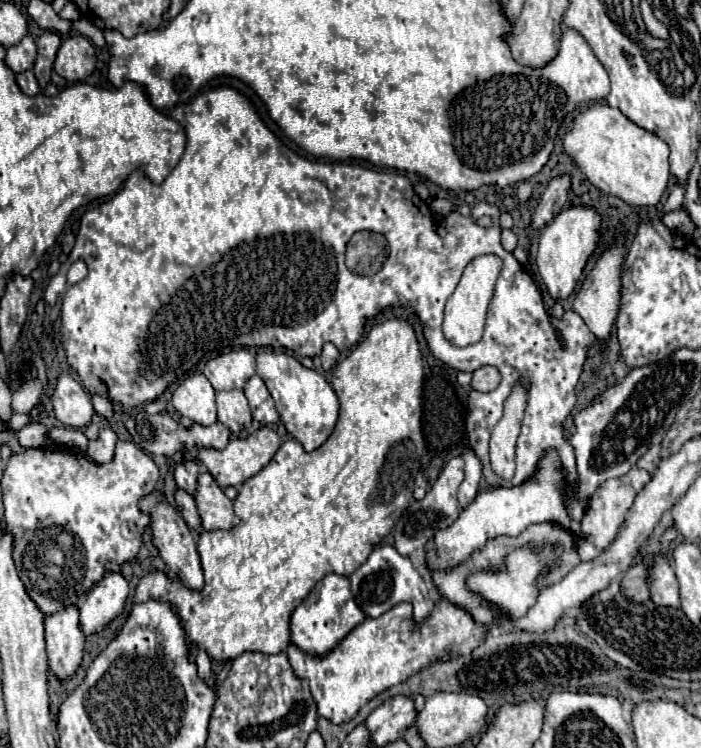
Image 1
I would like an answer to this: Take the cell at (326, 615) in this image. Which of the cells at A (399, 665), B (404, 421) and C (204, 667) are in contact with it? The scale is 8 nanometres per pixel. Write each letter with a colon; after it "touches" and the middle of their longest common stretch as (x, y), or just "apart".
A: touches (329, 649)
B: touches (307, 595)
C: apart

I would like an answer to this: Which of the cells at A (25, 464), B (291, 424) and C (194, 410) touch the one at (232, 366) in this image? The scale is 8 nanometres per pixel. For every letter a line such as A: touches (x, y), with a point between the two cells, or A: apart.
A: apart
B: touches (255, 363)
C: touches (209, 381)

